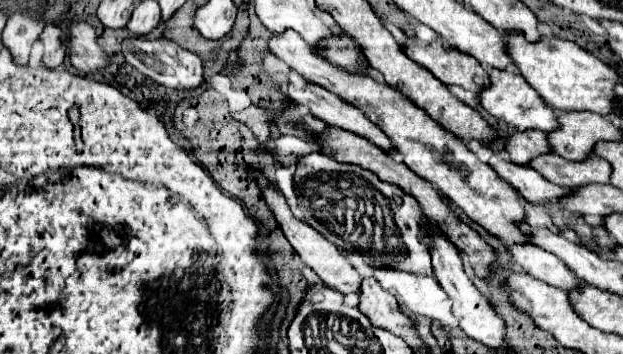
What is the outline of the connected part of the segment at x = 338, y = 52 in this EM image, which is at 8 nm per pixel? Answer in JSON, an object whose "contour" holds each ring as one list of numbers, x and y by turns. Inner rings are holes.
{"contour":[[343,32,343,36,339,36,339,40,331,40,331,44,327,44,327,52,317,52,319,56,331,60,331,64,339,64,339,68,347,68,347,72,363,72,363,76,367,76,367,70,369,70,369,64,367,64,367,58,363,56,363,52,359,52,359,48,355,48,355,42,349,40,347,32],[355,60,363,60,363,64,367,64,367,68,359,68,359,64,355,64]]}

